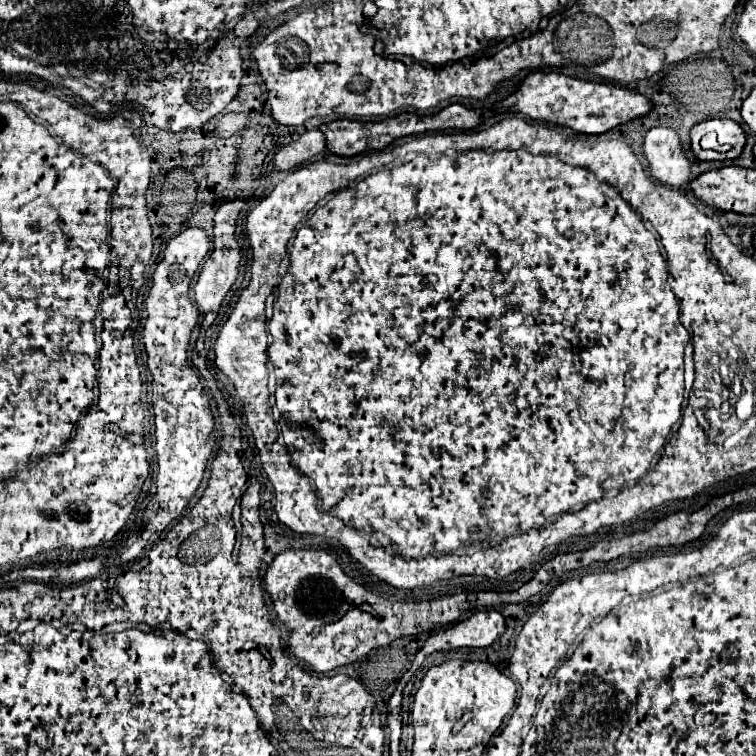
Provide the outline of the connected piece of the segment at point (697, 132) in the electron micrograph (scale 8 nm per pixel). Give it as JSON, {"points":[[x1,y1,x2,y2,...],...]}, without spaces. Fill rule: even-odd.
{"points":[[707,119,707,121,701,121,697,125,691,127,691,151,695,153,697,159,703,159,703,161,713,161,713,159,735,159,737,155,741,155,741,149,745,145,745,133,743,129,731,121,731,119],[709,131,715,131,717,133,717,139,719,143,727,143,731,145,731,149,727,153,719,153,719,151,711,151,711,149,701,149,699,147,699,141,705,133]]}

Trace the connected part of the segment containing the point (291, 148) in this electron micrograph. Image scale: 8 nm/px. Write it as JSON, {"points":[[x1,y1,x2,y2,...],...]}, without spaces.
{"points":[[319,129,303,133,297,141,281,147,275,155,275,167,281,171,291,171,315,155,325,153,325,135]]}

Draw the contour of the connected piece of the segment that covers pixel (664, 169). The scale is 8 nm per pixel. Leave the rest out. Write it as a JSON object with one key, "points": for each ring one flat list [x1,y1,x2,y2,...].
{"points":[[651,127,645,131,643,155,649,163,649,173,665,185,683,187,693,179,681,141,669,127]]}

